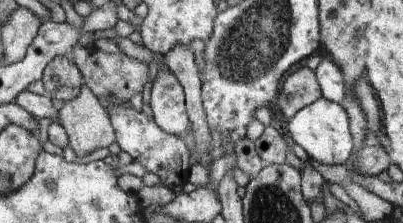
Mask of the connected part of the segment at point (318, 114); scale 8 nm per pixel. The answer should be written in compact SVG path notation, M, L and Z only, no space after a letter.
M323 97L289 118L288 129L294 143L306 151L311 161L318 161L327 166L344 165L353 153L354 144L346 110L339 103Z

